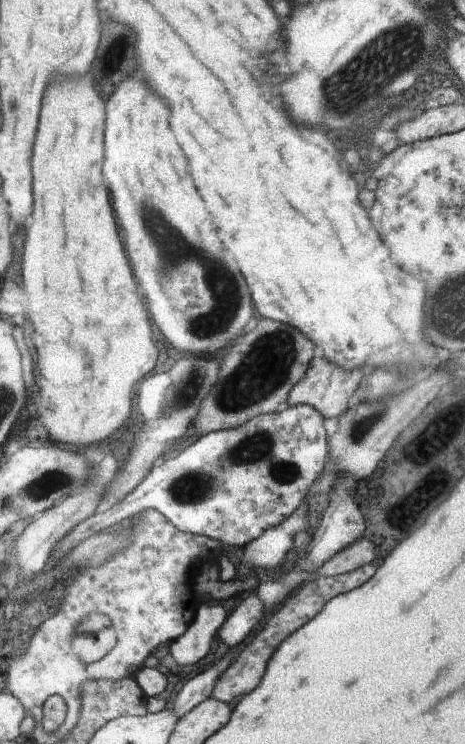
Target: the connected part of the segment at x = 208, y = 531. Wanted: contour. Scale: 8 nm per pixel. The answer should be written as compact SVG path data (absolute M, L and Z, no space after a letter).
M298 404L296 406L287 406L281 411L272 412L270 414L262 414L256 416L243 424L238 426L238 428L230 428L230 430L218 430L216 432L212 431L209 433L204 433L196 442L190 444L187 448L184 448L178 456L175 458L168 458L168 460L163 461L159 465L154 466L152 470L148 473L148 476L136 486L134 492L131 492L118 504L114 504L109 510L103 513L94 513L92 516L88 516L86 520L78 522L78 526L74 530L70 530L60 542L58 546L54 548L52 552L52 557L62 558L62 556L68 554L71 550L74 550L78 544L82 544L86 538L94 536L97 532L104 528L117 528L119 523L127 524L129 521L135 519L142 511L149 511L150 509L158 511L162 516L165 516L178 530L186 532L188 534L202 535L203 537L208 537L214 539L215 541L220 541L224 546L245 546L245 544L250 544L255 538L258 538L265 530L272 528L272 526L278 526L282 524L286 518L292 516L294 511L302 504L304 498L307 496L310 486L314 486L314 482L320 478L324 468L326 468L326 463L328 460L328 450L327 450L327 440L326 440L326 428L324 428L324 418L318 412L314 410L312 406L306 404Z

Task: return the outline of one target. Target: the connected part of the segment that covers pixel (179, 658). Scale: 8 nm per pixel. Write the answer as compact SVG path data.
M201 603L196 611L194 622L188 626L182 636L179 636L170 645L169 652L176 661L176 664L178 664L178 666L192 666L200 662L200 660L210 652L212 640L214 640L214 636L218 634L218 630L220 630L222 624L224 624L226 616L226 610L220 604L208 606L206 603Z

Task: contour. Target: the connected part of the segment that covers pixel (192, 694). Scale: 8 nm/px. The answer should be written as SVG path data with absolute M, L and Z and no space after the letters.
M244 642L236 644L236 646L234 646L235 649L230 648L217 664L198 674L182 686L172 706L172 712L178 716L178 719L184 716L184 714L188 714L188 712L195 706L198 706L200 702L212 696L212 691L214 690L214 686L216 686L216 682L218 682L218 678L220 678L220 676L236 662L236 658L240 656L242 650L239 651L238 648L242 643Z

